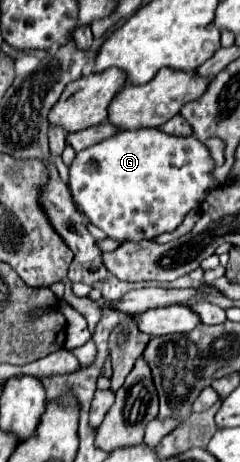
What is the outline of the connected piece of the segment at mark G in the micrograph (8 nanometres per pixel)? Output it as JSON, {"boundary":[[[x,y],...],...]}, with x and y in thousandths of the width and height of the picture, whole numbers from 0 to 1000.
{"boundary":[[[650,275],[492,284],[333,331],[292,357],[292,413],[317,448],[492,526],[642,517],[725,500],[767,470],[850,439],[850,426],[917,396],[892,383],[900,353],[842,305],[700,292]]]}

